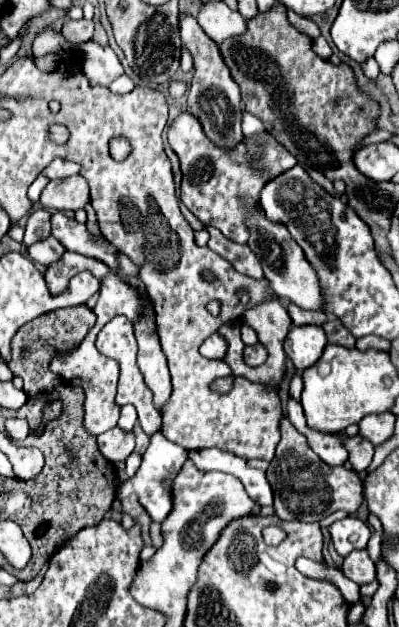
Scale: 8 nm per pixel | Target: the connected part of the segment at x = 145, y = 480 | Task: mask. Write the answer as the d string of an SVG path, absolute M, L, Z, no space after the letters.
M160 431L154 433L154 435L150 437L150 447L148 447L148 451L144 453L144 459L142 459L140 469L136 471L136 475L134 475L130 481L124 483L124 487L120 489L118 497L124 499L124 497L128 497L132 491L136 491L138 497L140 497L140 503L142 503L144 509L150 513L152 521L162 523L162 521L168 517L168 513L172 511L172 487L170 487L170 483L172 483L172 479L176 477L176 473L180 473L180 469L182 469L186 457L188 457L188 451L186 451L186 449L180 449L178 445L172 445Z

